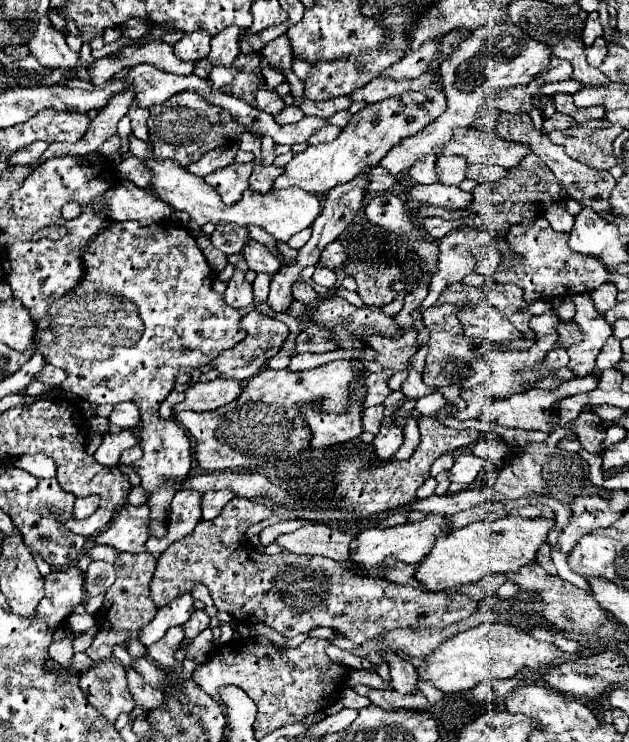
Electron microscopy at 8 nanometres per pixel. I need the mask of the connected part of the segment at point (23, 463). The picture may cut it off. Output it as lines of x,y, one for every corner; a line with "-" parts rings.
45,453
21,455
21,457
13,459
11,463
13,463
15,467
19,467
19,469
25,469
25,471
31,473
33,477
47,479
47,477
55,477
55,475
57,475
57,469
55,469
53,459
49,459

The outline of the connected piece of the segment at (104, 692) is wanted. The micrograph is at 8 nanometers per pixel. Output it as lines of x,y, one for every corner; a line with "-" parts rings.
117,661
95,663
79,675
79,685
81,691
85,691
87,701
111,723
115,723
119,713
131,713
135,707
127,689
125,667

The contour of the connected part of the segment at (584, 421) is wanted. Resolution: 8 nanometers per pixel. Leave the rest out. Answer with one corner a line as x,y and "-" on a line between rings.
585,409
577,421
573,421
573,427
575,427
575,433
577,433
577,439
581,441
583,449
587,449
589,453
599,453
599,445
603,443
605,439
605,433
599,433
595,429
597,421
601,421
595,413
591,413
591,409

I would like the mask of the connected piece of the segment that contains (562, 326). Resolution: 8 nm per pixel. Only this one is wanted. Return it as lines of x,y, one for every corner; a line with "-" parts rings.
559,321
557,333
559,333
559,339
555,343
555,349
559,349
559,347
569,349
571,345
575,345
583,339
583,333
575,321

